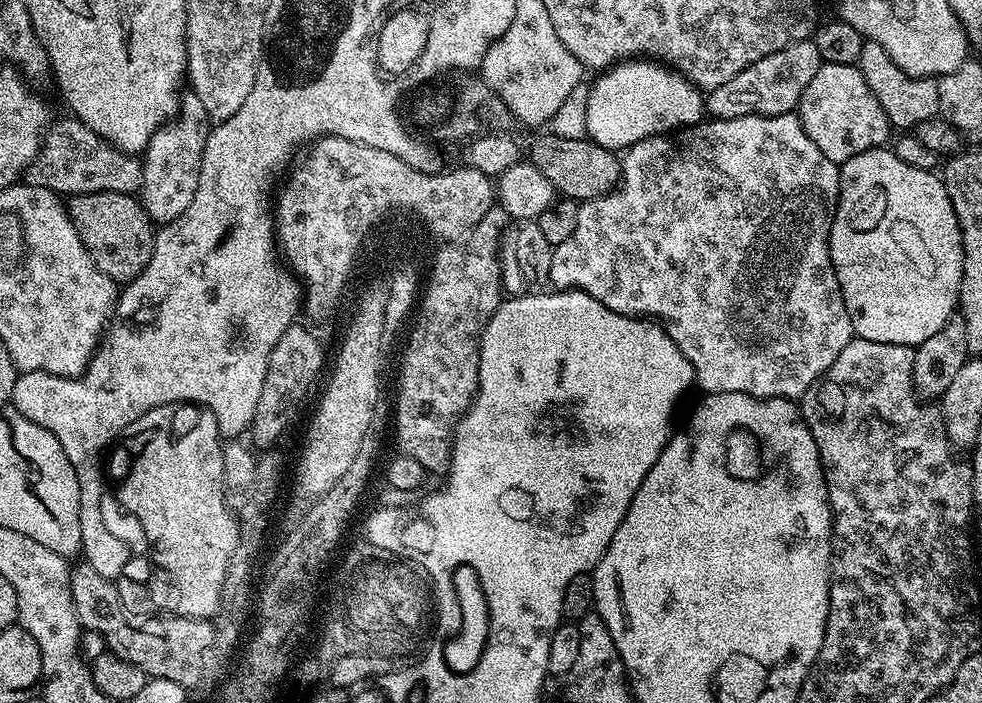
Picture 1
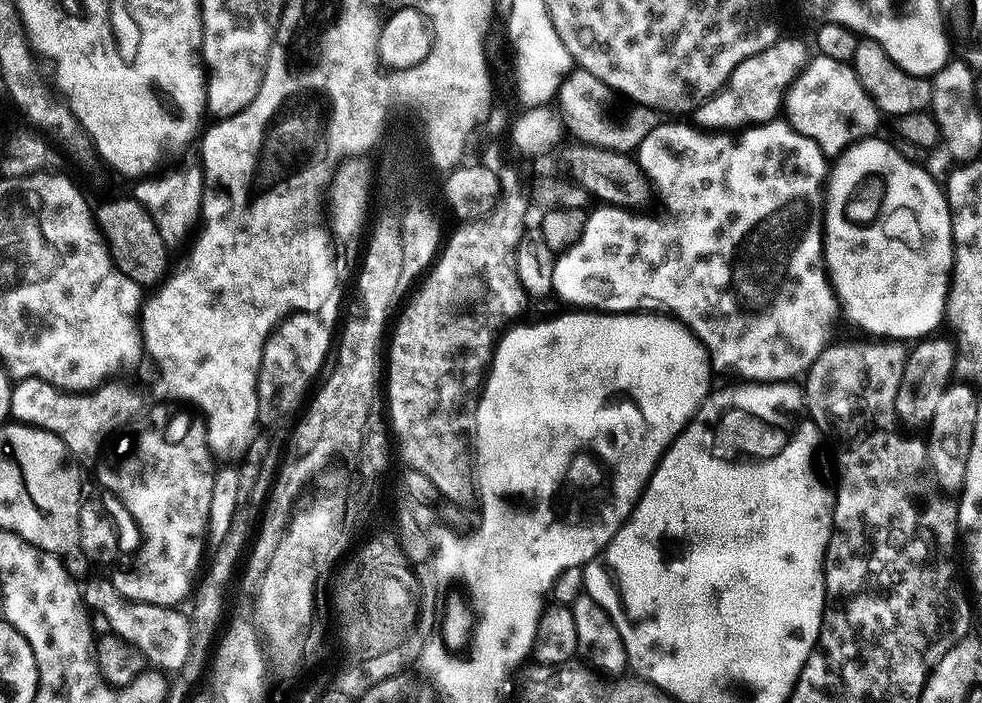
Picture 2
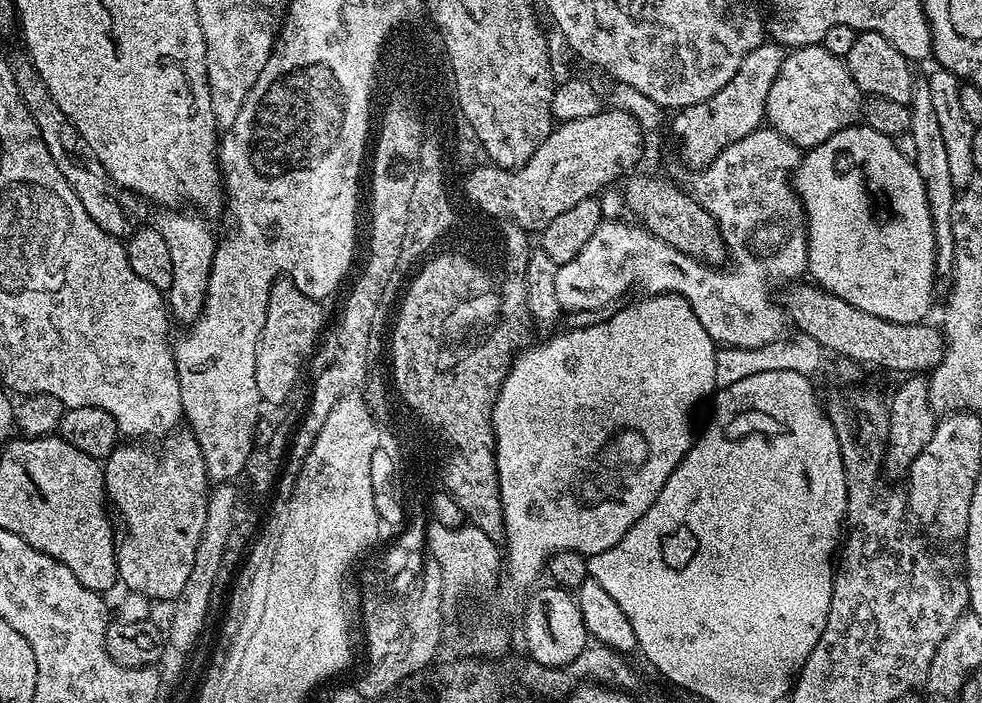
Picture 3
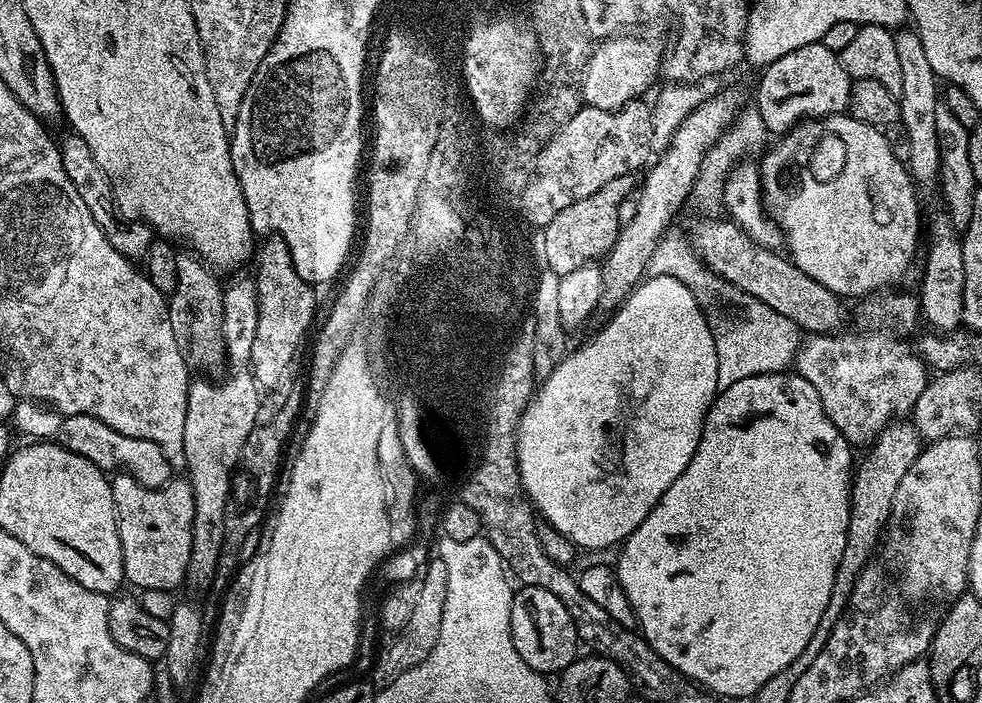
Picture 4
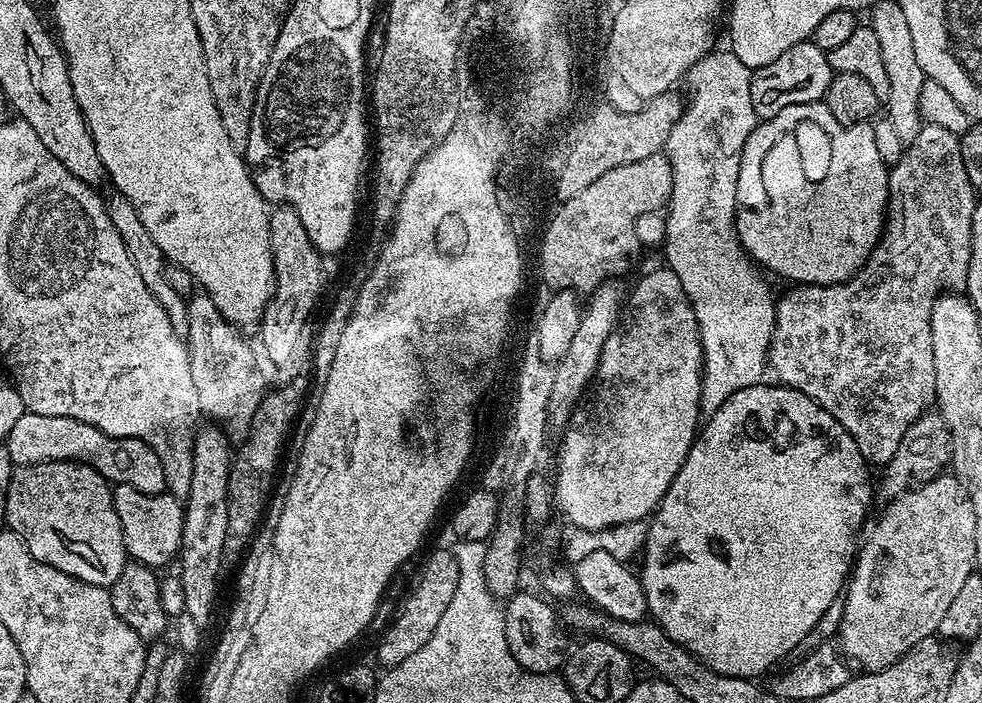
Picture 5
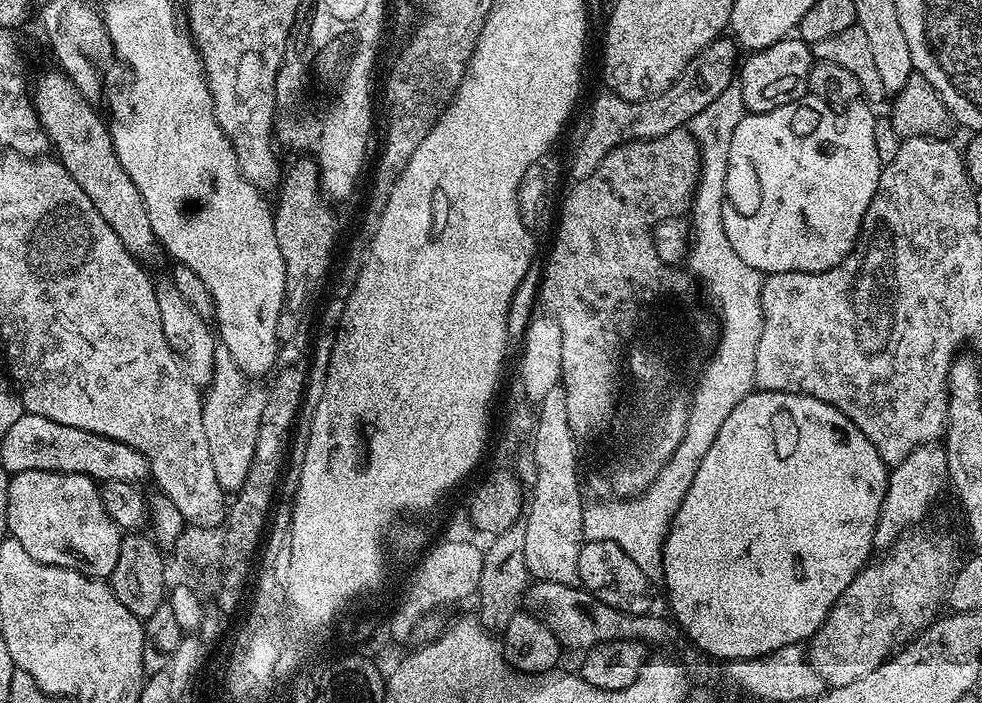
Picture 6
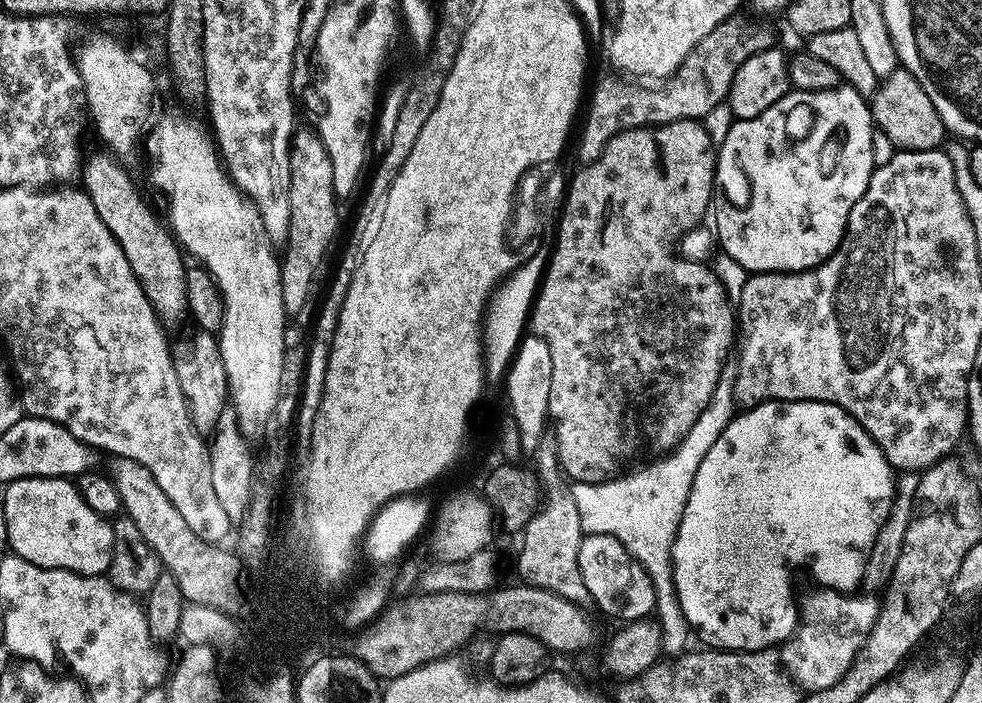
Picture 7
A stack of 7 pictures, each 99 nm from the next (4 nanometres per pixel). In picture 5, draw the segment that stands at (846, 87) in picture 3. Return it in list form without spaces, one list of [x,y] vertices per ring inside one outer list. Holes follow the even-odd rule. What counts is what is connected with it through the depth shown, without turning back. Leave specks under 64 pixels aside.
[[[805,42],[790,46],[786,54],[782,54],[780,58],[774,58],[774,62],[755,69],[752,73],[750,99],[757,117],[773,116],[778,114],[778,110],[786,110],[786,106],[815,104],[823,101],[828,95],[828,87],[833,75],[828,53],[822,51],[817,44]]]

